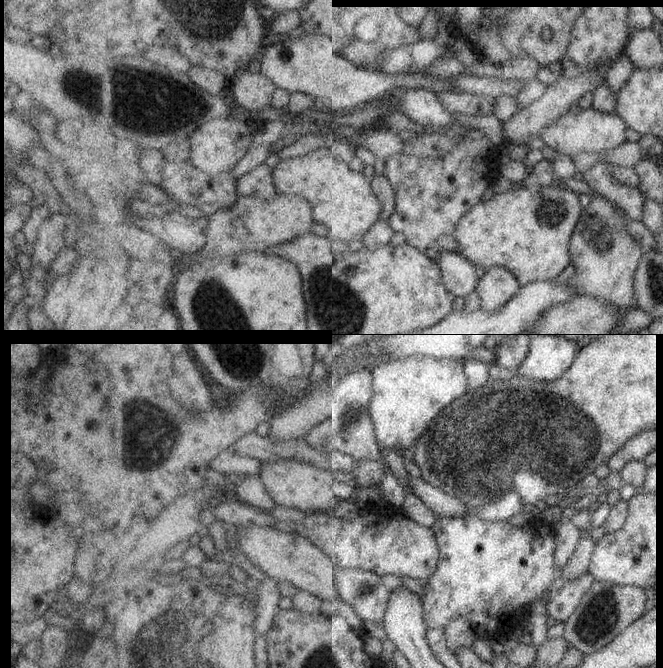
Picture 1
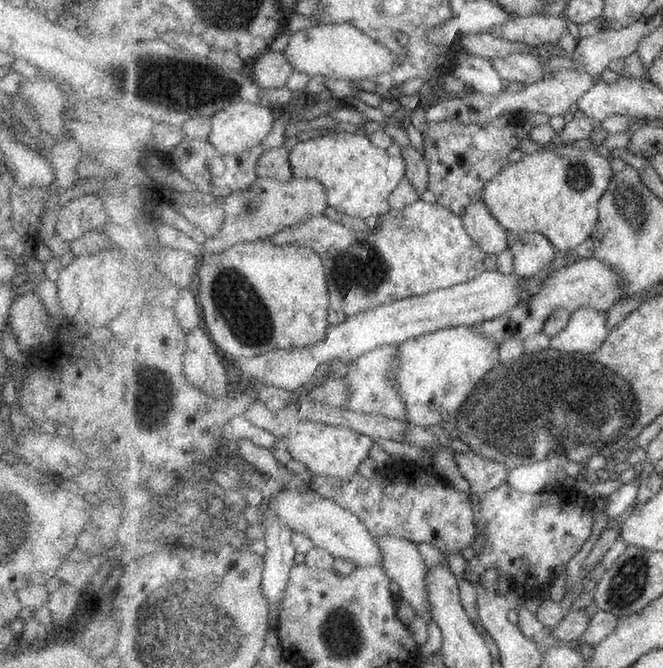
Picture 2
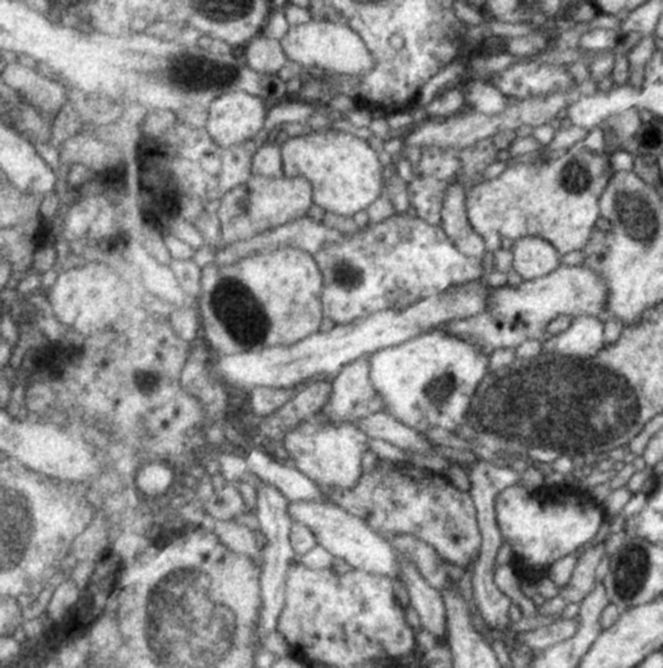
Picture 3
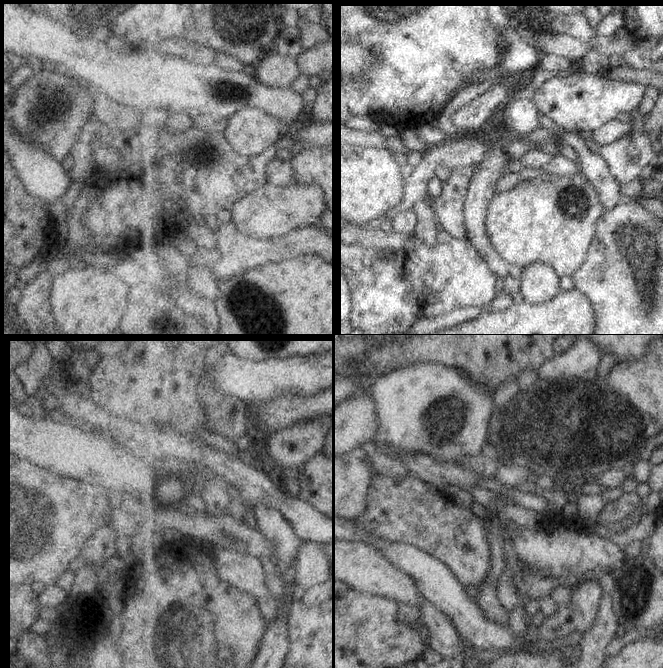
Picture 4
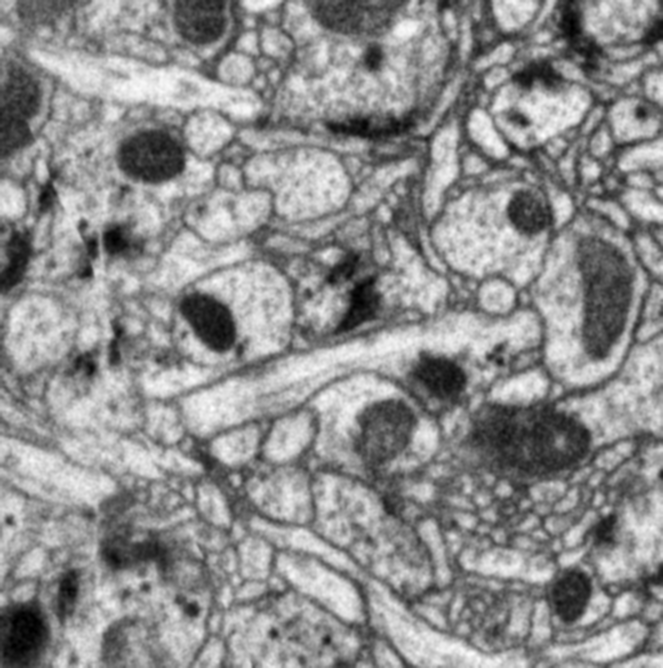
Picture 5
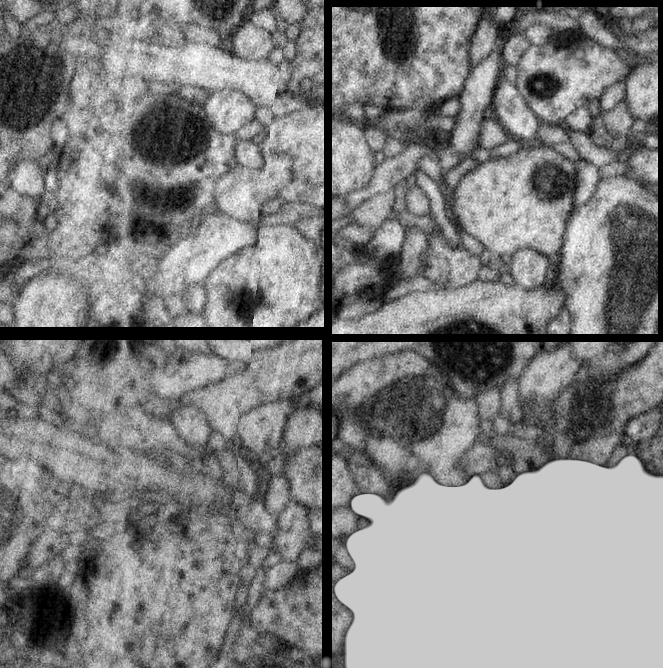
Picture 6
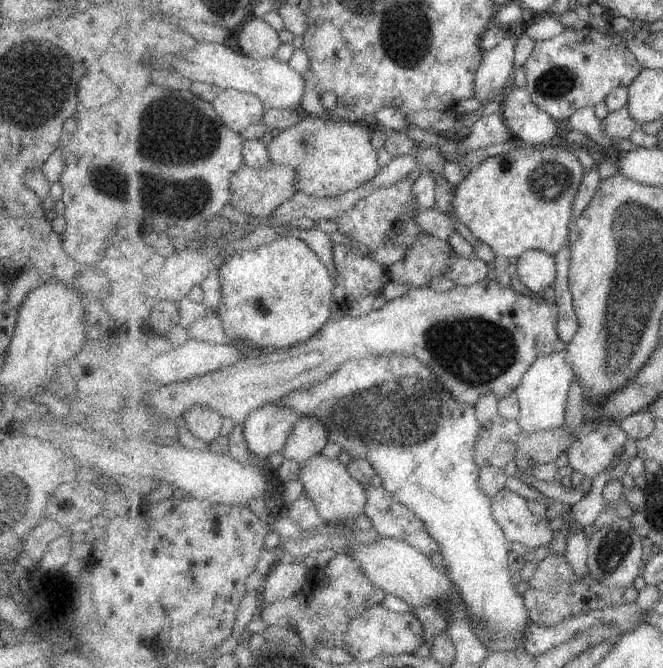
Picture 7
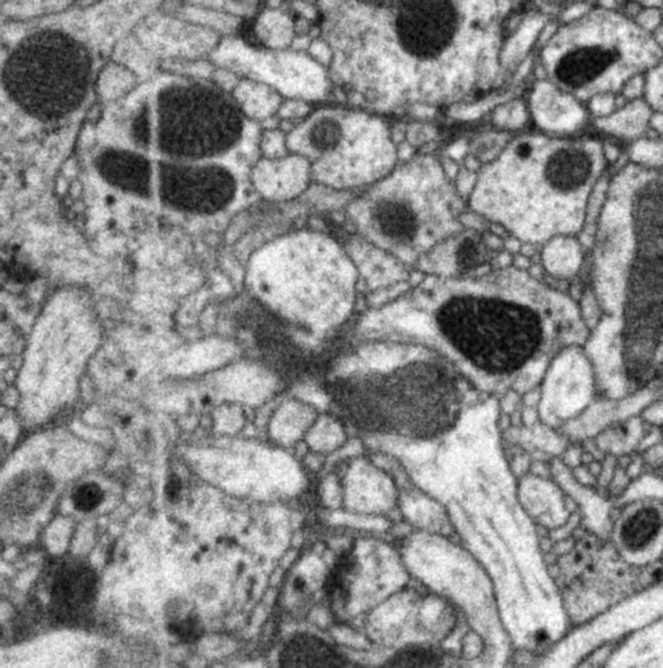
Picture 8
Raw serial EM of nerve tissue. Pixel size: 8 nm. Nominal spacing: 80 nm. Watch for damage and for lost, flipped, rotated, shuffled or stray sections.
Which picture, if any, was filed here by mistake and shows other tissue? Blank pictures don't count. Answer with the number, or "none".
none

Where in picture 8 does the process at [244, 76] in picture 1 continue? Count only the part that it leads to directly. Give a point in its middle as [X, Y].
[276, 29]

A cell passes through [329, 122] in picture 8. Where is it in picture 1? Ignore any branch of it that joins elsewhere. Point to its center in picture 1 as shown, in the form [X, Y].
[342, 205]

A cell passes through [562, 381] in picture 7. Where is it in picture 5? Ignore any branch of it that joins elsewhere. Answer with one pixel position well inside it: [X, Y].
[518, 391]

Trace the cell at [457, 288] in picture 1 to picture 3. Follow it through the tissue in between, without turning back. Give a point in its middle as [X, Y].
[456, 224]

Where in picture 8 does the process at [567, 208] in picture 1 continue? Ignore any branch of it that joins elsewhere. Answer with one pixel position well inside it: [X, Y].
[540, 189]

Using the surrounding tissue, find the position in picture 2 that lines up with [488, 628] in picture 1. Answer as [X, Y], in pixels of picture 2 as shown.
[521, 596]

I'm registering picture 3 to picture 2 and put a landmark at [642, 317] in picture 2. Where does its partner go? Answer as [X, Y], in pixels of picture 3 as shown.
[644, 321]

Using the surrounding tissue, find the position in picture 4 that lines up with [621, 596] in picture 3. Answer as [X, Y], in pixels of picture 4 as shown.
[627, 625]

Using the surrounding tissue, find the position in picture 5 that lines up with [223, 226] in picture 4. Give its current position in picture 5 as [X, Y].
[174, 231]

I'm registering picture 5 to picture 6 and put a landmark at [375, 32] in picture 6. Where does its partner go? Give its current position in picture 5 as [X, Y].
[354, 56]

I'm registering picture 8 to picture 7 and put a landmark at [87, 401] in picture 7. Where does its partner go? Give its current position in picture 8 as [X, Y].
[111, 395]

